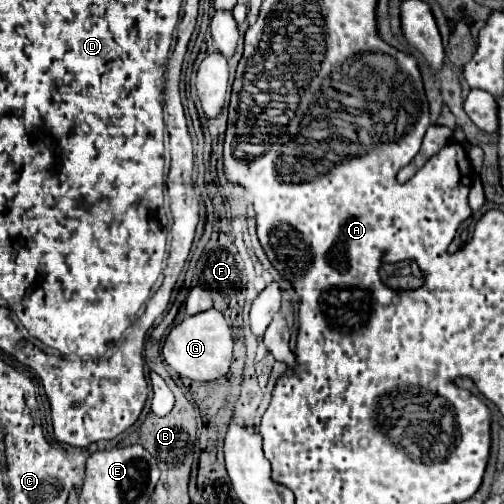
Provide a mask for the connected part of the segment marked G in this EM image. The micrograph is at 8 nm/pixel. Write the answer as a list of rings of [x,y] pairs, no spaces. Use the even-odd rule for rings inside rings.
[[[215,308],[199,312],[195,316],[187,316],[181,324],[173,326],[163,342],[163,358],[165,362],[181,376],[187,376],[191,380],[215,380],[223,374],[227,374],[231,364],[231,352],[233,352],[233,336],[231,330],[223,318],[223,314]]]

